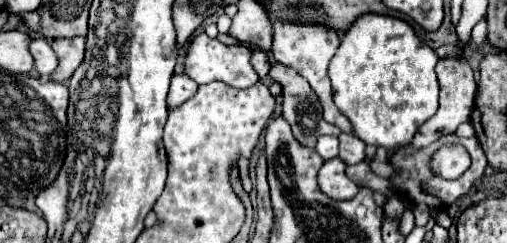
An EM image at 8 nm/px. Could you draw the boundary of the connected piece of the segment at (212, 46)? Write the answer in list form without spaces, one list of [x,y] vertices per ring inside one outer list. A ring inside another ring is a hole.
[[[200,33],[192,39],[186,55],[186,75],[194,79],[198,85],[206,85],[212,81],[222,81],[236,89],[248,89],[258,83],[258,75],[250,65],[250,47],[248,45],[222,45],[218,39],[210,39],[206,33]]]

